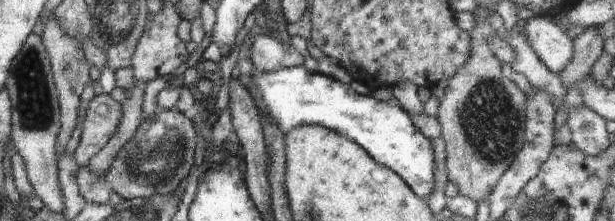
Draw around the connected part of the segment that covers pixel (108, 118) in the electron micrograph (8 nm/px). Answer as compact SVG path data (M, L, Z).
M95 94L89 103L82 122L82 134L74 153L74 160L80 167L87 165L102 147L117 133L122 121L123 107L109 94Z

